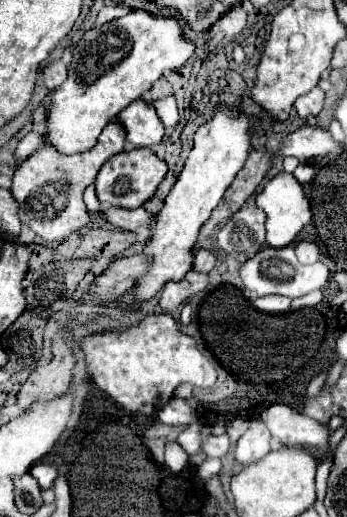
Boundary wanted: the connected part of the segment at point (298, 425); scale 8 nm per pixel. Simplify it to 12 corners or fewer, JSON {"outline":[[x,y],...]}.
{"outline":[[287,404],[261,414],[281,444],[315,444],[327,452],[331,430]]}

